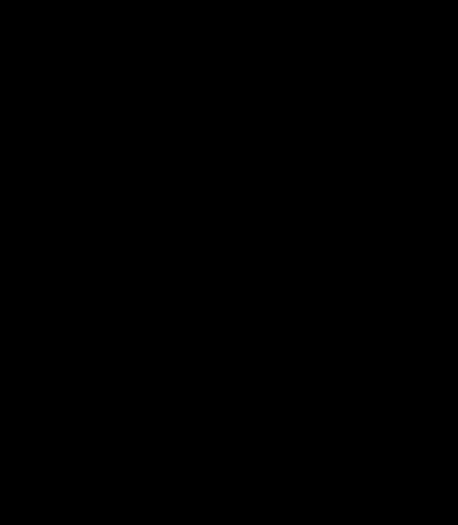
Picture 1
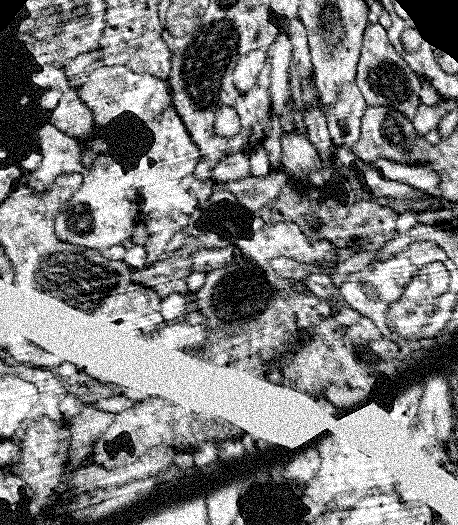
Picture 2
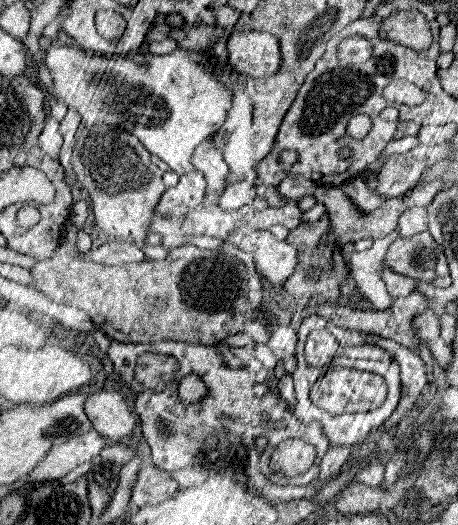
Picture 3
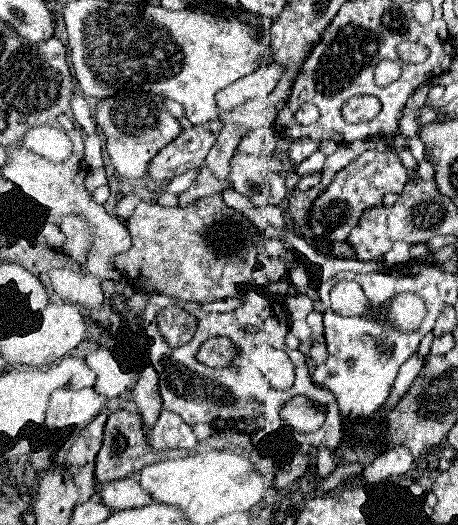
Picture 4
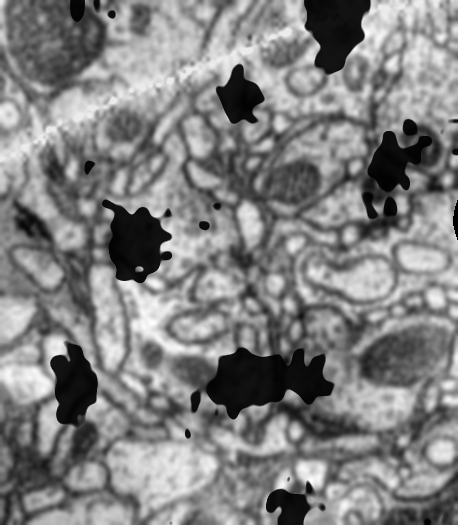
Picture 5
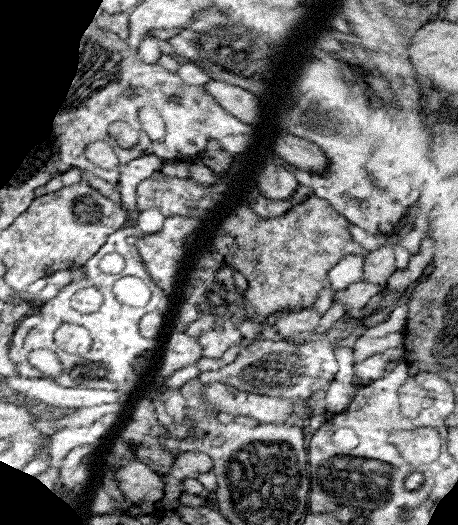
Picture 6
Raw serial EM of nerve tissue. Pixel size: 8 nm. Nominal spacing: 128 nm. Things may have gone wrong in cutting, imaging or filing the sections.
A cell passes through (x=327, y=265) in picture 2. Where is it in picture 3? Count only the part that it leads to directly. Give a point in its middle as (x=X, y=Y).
(x=275, y=260)

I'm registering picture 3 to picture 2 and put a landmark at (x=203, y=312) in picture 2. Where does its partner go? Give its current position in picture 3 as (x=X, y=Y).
(x=174, y=271)

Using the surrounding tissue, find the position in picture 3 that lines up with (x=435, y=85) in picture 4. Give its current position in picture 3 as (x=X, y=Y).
(x=419, y=131)

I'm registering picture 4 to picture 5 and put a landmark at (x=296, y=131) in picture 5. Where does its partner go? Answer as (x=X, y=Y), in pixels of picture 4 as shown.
(x=338, y=162)

